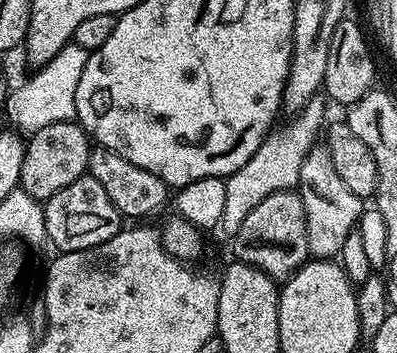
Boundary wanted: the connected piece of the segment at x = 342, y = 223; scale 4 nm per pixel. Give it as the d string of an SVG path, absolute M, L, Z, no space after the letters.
M313 148L306 156L301 168L298 193L306 208L306 240L308 252L316 260L332 260L339 255L346 236L357 229L356 221L366 206L365 199L359 198L342 181L342 176L334 172L327 149Z

